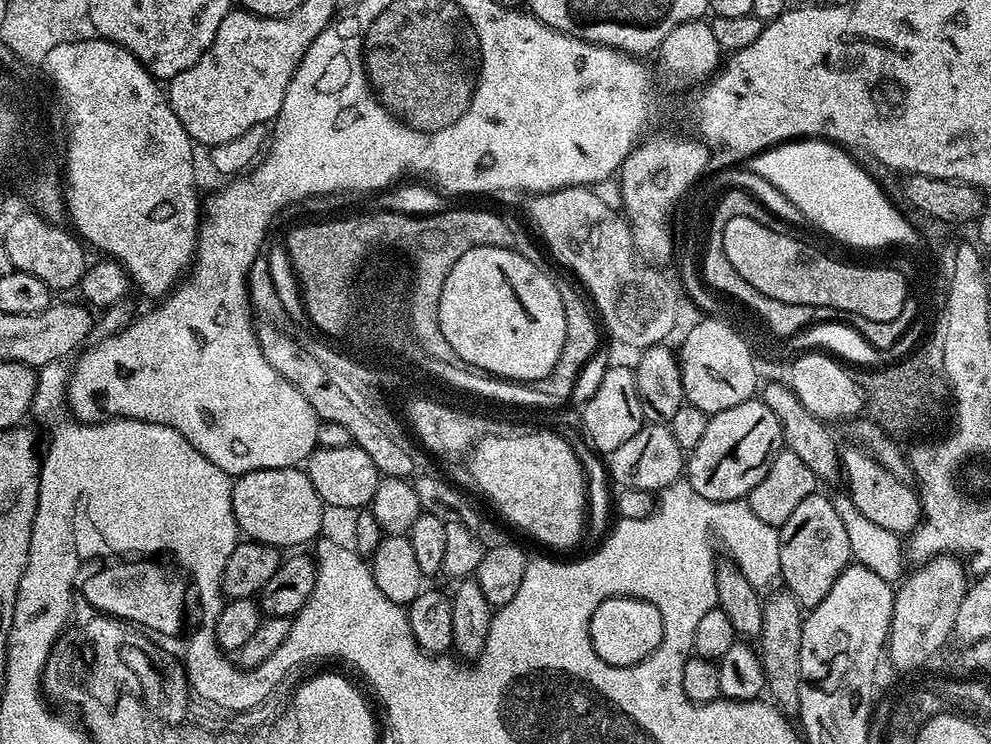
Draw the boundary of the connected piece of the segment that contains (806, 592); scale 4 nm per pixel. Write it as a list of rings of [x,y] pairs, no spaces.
[[[814,494],[805,498],[794,509],[794,514],[790,514],[790,519],[778,529],[779,579],[784,580],[783,587],[804,610],[818,606],[818,602],[822,602],[822,598],[830,594],[830,586],[834,586],[838,574],[854,560],[850,550],[850,538],[846,538],[846,526],[842,526],[836,504],[820,495]]]

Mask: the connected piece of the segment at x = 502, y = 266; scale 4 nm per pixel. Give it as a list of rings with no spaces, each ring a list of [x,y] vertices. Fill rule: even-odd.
[[[494,246],[466,250],[466,254],[454,262],[450,274],[446,274],[446,286],[442,286],[438,322],[457,361],[491,377],[517,382],[538,380],[554,370],[554,362],[558,362],[558,354],[562,354],[562,342],[566,342],[566,310],[562,310],[562,294],[558,294],[556,280],[544,271],[513,249]]]

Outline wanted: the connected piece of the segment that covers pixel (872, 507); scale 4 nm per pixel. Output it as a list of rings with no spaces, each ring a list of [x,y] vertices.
[[[860,446],[851,447],[842,452],[842,476],[845,481],[848,479],[847,499],[876,525],[897,534],[911,533],[921,515],[917,489],[883,468],[871,452]]]

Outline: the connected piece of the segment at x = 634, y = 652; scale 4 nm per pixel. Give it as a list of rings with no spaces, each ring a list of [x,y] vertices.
[[[612,596],[603,600],[594,610],[594,614],[588,623],[588,637],[592,639],[592,648],[610,666],[625,668],[631,664],[642,662],[662,642],[662,614],[660,608],[645,600],[639,600],[637,596]]]

